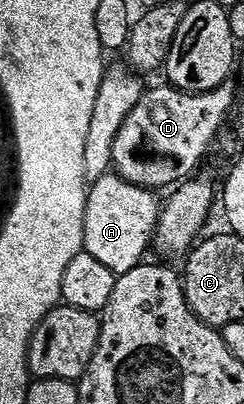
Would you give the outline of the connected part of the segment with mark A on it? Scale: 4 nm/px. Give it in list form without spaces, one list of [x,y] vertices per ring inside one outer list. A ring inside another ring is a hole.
[[[106,174],[92,181],[85,196],[85,251],[91,254],[91,258],[99,258],[99,262],[103,262],[103,266],[115,274],[124,274],[138,267],[146,259],[144,256],[149,248],[149,240],[151,244],[155,236],[159,200],[157,204],[153,196],[156,195],[152,191],[127,184],[116,174]]]

